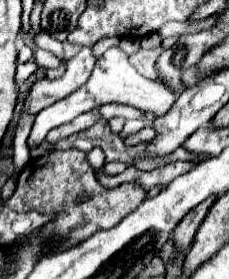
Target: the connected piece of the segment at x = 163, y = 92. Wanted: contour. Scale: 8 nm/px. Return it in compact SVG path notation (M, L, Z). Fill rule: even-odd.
M111 47L107 49L95 63L95 69L89 77L89 81L79 89L75 91L73 95L69 95L67 99L61 99L57 103L53 103L51 107L45 107L43 111L37 113L35 117L35 125L31 129L31 135L27 139L27 145L29 149L35 149L43 139L45 135L53 129L53 127L59 127L63 123L69 123L71 119L75 119L77 115L81 113L87 113L87 111L95 111L97 107L105 105L105 103L125 103L125 105L131 105L131 107L137 107L141 111L151 111L155 115L165 115L165 111L169 111L169 107L175 103L175 95L161 83L161 81L149 81L145 79L143 75L137 73L137 69L129 63L129 57L119 49L119 47Z

